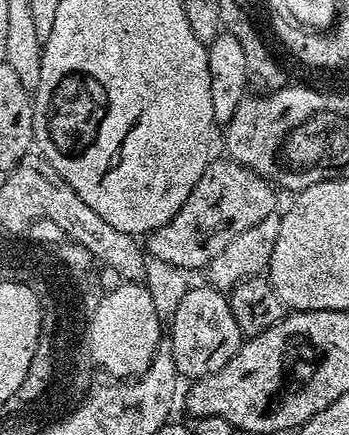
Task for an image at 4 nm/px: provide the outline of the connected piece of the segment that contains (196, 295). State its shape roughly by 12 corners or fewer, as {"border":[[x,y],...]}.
{"border":[[187,290],[169,317],[175,372],[204,378],[245,335],[228,295]]}

